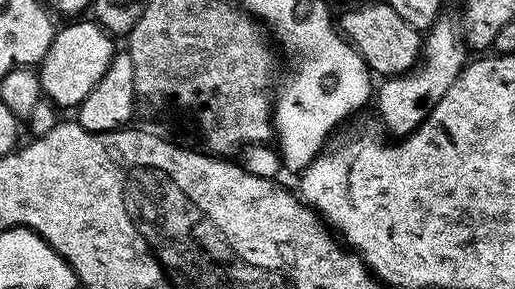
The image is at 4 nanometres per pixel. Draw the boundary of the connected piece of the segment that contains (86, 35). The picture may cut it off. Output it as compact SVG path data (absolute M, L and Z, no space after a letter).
M86 18L78 24L58 27L57 36L51 42L51 50L42 58L39 65L41 90L44 99L53 101L58 109L76 109L91 94L95 82L103 78L107 66L115 55L114 37L110 36L100 24Z

